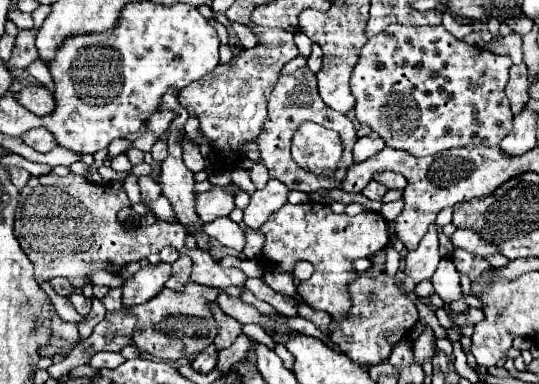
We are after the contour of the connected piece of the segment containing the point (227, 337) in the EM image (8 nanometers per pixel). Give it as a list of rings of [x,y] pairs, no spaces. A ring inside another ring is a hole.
[[[213,304],[211,312],[213,312],[213,316],[215,316],[217,324],[219,324],[219,334],[217,334],[217,338],[215,338],[215,346],[217,346],[219,350],[225,348],[225,346],[231,346],[233,340],[239,336],[241,324],[239,324],[237,320],[233,320],[233,318],[229,318],[229,316],[225,316],[225,314],[221,314],[221,310],[217,308],[217,304]]]

